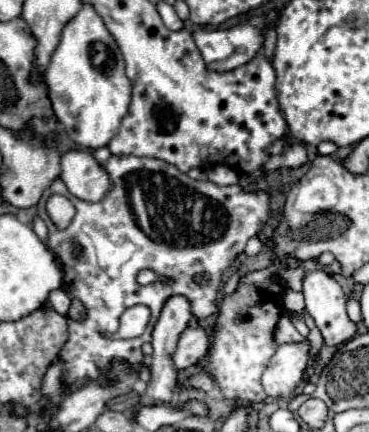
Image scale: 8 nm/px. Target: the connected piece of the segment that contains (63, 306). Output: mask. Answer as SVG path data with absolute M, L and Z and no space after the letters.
M61 289L53 291L53 293L49 295L49 301L51 301L51 307L53 307L53 309L55 309L57 313L65 315L65 313L69 311L69 305L71 305L71 299L69 299L69 295L67 295L65 291L61 291Z

